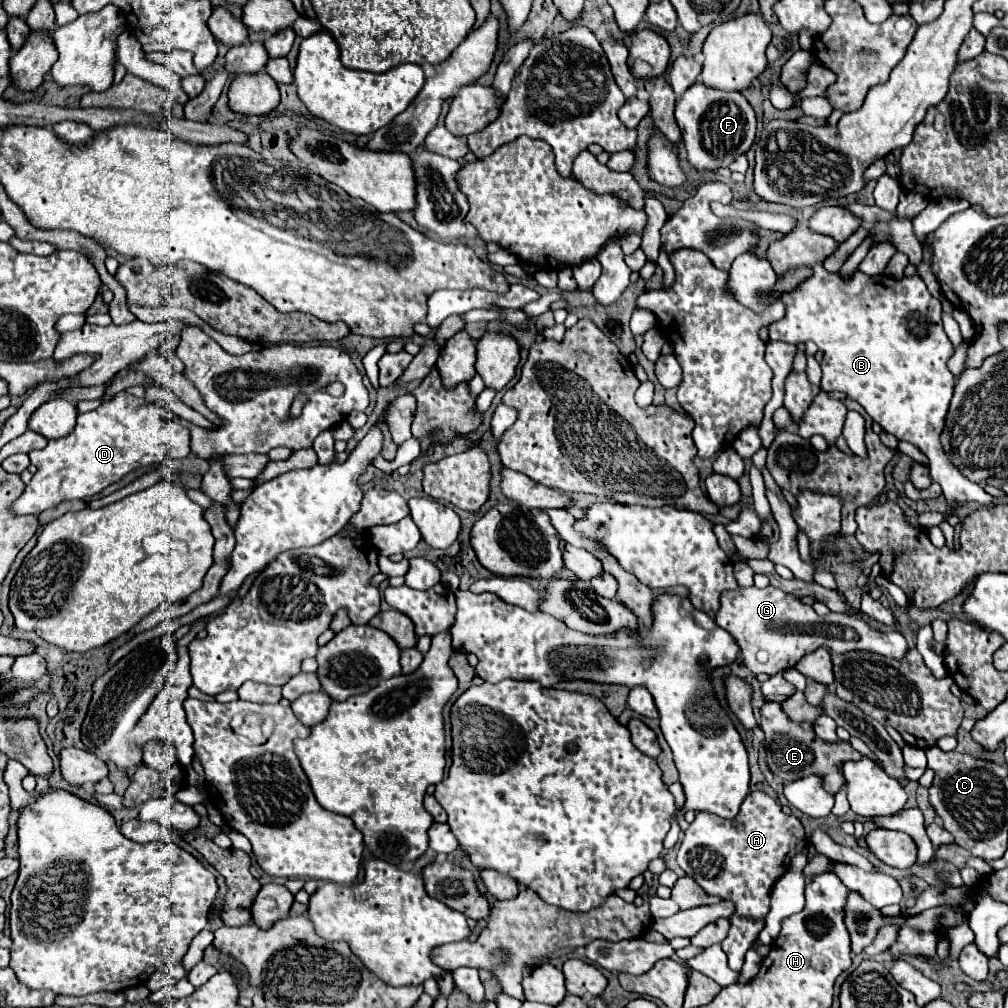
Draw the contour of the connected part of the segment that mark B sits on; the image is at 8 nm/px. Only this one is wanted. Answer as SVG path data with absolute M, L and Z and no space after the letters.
M796 221L794 229L782 239L770 243L768 261L778 277L800 265L812 269L808 279L780 295L780 301L786 305L786 315L770 325L770 339L792 345L814 341L824 353L820 387L824 391L846 393L858 401L886 433L916 445L930 459L930 475L940 483L948 511L920 514L918 527L938 526L966 501L992 505L994 497L978 483L966 479L946 459L938 441L956 381L946 365L954 353L954 345L942 327L940 301L930 295L920 275L904 279L890 275L872 277L856 269L850 279L844 279L840 273L830 273L824 269L824 259L836 249L838 243L832 237L812 233L802 221Z

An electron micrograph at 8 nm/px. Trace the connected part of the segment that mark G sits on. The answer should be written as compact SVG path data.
M772 585L764 589L746 587L728 591L722 597L722 607L716 615L716 623L736 639L742 661L754 675L774 675L778 671L792 669L806 653L812 653L818 647L826 647L834 653L870 651L898 661L902 661L908 653L908 643L898 631L878 631L864 621L842 613L820 617L810 605L804 605L798 597L774 589Z

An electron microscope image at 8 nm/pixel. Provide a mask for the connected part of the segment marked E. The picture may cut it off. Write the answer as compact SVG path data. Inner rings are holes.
M766 703L762 707L762 717L760 717L760 727L766 733L766 761L770 771L780 775L786 783L806 777L806 775L822 775L826 777L826 791L832 795L840 789L845 779L843 779L842 766L844 761L858 761L862 755L852 749L850 743L836 743L830 745L826 741L820 741L814 737L812 725L810 723L792 723L786 719L786 715L780 709L780 703Z

